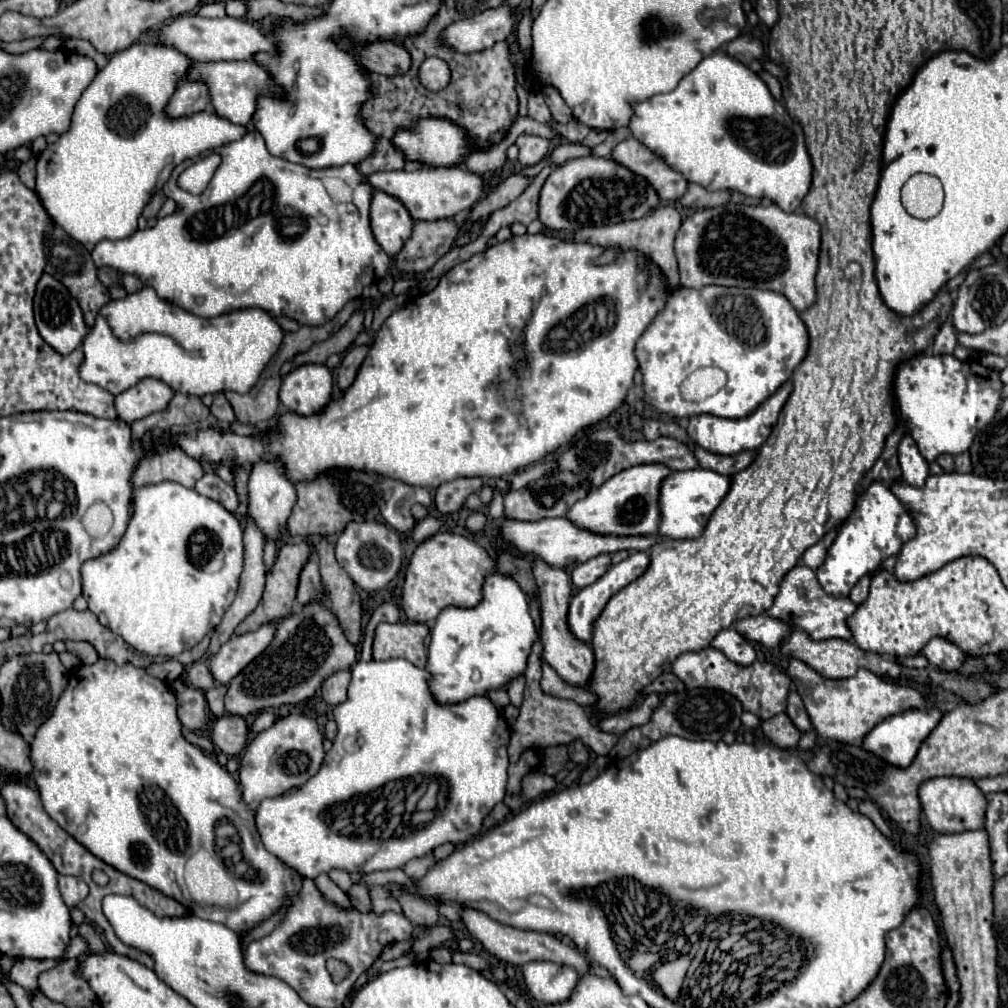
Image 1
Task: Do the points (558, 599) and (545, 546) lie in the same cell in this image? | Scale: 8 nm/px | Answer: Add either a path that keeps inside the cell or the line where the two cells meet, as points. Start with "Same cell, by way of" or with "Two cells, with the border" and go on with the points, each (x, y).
Two cells, with the border (531, 559), (533, 557), (538, 557), (544, 560), (544, 562), (551, 564), (552, 566), (568, 570)

